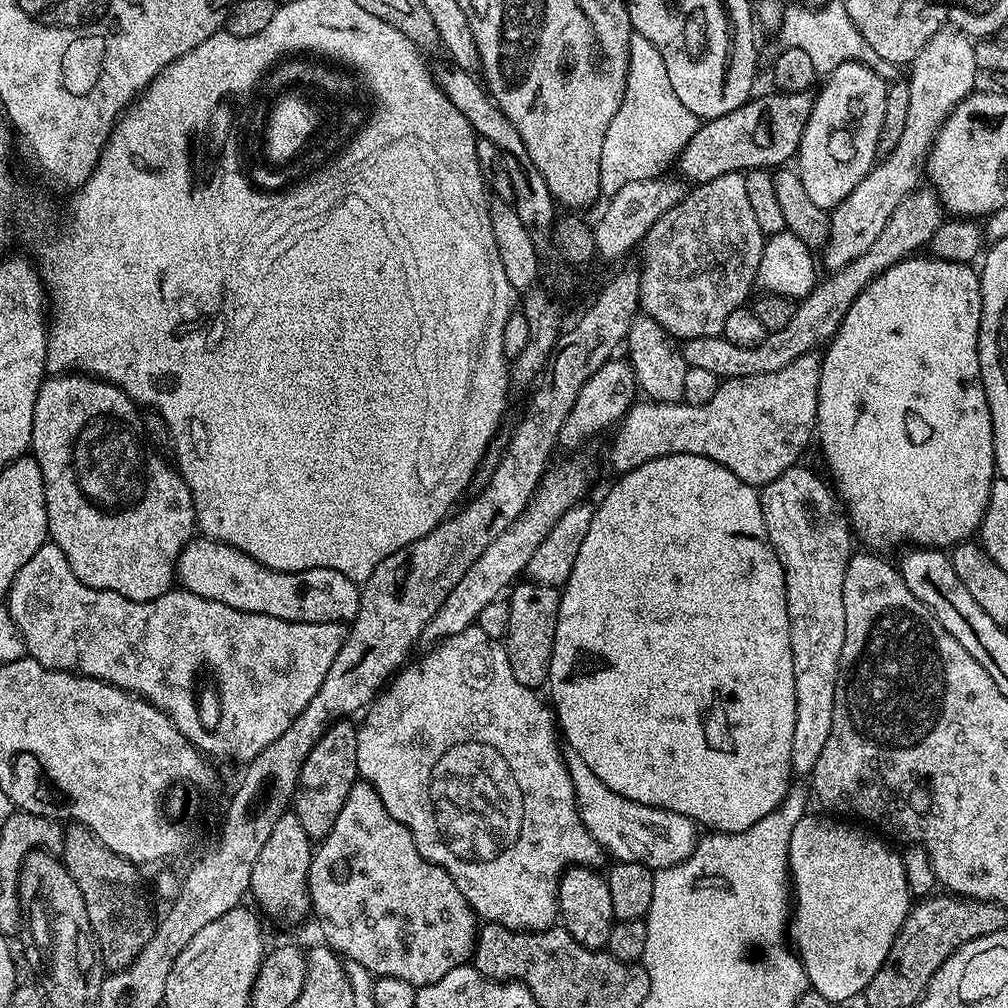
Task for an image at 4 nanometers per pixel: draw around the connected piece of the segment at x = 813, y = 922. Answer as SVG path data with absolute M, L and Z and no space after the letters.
M805 814L790 834L788 871L790 873L790 923L787 935L791 947L800 957L808 975L811 991L822 994L833 1006L843 1000L852 1000L863 993L864 988L878 974L894 938L902 930L914 897L908 891L903 855L887 848L879 835L871 836L860 828L851 828L840 818Z

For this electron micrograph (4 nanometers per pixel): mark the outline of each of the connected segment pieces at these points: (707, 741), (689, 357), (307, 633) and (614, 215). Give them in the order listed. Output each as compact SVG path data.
M674 454L674 455L673 455L673 456L663 456L663 457L662 457L662 458L654 458L654 459L653 459L653 460L651 460L651 461L650 461L650 462L646 462L646 463L645 463L645 464L643 464L643 465L642 465L642 466L638 466L638 467L637 467L637 468L635 468L635 469L634 469L634 470L630 470L630 471L629 471L629 472L625 472L625 473L623 473L623 475L621 475L621 476L620 476L620 477L619 477L619 479L617 479L617 480L620 480L620 481L618 481L618 482L617 482L617 484L616 484L616 485L614 485L614 486L613 486L613 488L612 488L612 489L610 489L610 490L609 490L609 492L608 492L608 493L606 493L606 494L605 494L605 496L604 496L604 501L602 501L602 502L601 502L601 504L600 504L600 505L599 505L599 504L598 504L598 503L597 503L597 504L596 504L596 505L595 505L595 508L594 508L594 511L593 511L593 514L592 514L592 521L591 521L591 522L590 522L590 530L586 530L586 539L585 539L585 540L583 540L583 542L582 542L582 547L581 547L581 548L579 548L579 549L578 549L578 558L574 558L574 570L570 570L570 578L569 578L569 579L568 579L568 583L567 583L567 584L565 584L565 585L564 585L564 587L563 587L563 589L562 589L562 591L561 591L561 594L560 594L560 609L559 609L559 610L558 610L558 630L557 630L557 631L556 631L556 633L555 633L555 634L554 634L554 654L553 654L553 655L552 655L552 657L551 657L551 658L550 658L550 674L549 674L549 675L548 675L548 682L547 682L547 685L546 685L546 688L547 688L547 691L549 691L549 690L550 690L550 691L552 691L552 700L551 700L551 699L550 699L550 704L551 704L551 707L552 707L552 708L553 708L553 709L554 709L554 715L555 715L555 717L556 717L556 719L557 719L557 721L558 721L558 728L559 728L559 731L560 731L560 732L561 732L561 733L562 733L562 736L563 736L563 739L564 739L564 740L565 740L565 741L566 741L566 744L567 744L567 740L566 740L566 739L568 739L568 744L567 744L567 747L568 747L568 748L569 748L569 749L571 749L571 751L573 751L573 752L576 752L576 753L577 753L577 754L578 754L578 758L582 758L582 762L586 762L586 766L590 766L590 770L594 770L594 774L598 774L598 778L602 778L602 782L603 782L603 783L604 783L604 784L605 784L605 785L606 785L606 786L610 786L610 790L614 790L614 794L622 794L622 798L630 798L630 799L631 799L631 800L633 800L633 801L634 801L634 802L638 802L638 803L639 803L639 804L645 804L645 805L646 805L646 806L654 806L654 807L655 807L655 808L665 808L665 809L666 809L666 810L674 810L674 814L682 814L682 815L683 815L683 816L685 816L685 817L686 817L686 818L690 818L690 819L691 819L691 820L694 820L694 821L696 821L696 823L697 823L697 825L700 825L700 826L703 826L703 827L704 827L704 824L705 824L705 826L706 826L706 827L708 827L708 828L705 828L705 829L708 829L708 830L711 830L711 831L712 831L712 832L741 832L741 831L742 831L742 830L746 830L746 829L747 829L747 828L749 828L749 827L750 827L750 826L754 826L754 822L758 822L758 821L759 821L759 820L761 820L761 819L762 819L762 818L766 818L766 814L770 814L770 813L771 813L771 812L772 812L772 811L774 811L774 809L776 809L776 808L777 808L777 807L778 807L778 806L779 806L779 805L780 805L780 804L781 804L781 803L782 803L782 802L783 802L783 801L784 801L784 800L787 800L787 799L788 799L788 789L789 789L789 787L790 787L790 785L791 785L791 784L792 784L792 783L793 783L793 780L794 780L794 773L793 773L793 770L792 770L792 759L791 759L791 758L790 758L790 742L791 742L791 741L792 741L792 739L793 739L793 738L794 738L794 722L795 722L795 721L796 721L796 695L795 695L795 694L794 694L794 658L793 658L793 657L792 657L792 651L791 651L791 650L790 650L790 618L789 618L789 617L788 617L788 607L787 607L787 606L786 606L786 582L785 582L785 581L784 581L784 571L783 571L783 570L782 570L782 566L781 566L781 565L780 565L780 560L779 560L779 558L777 558L777 556L776 556L776 552L775 552L775 551L774 551L774 549L773 549L773 548L772 548L772 543L770 543L770 542L769 542L769 541L768 541L768 531L767 531L767 530L766 530L766 522L765 522L765 521L764 521L764 519L763 519L763 518L762 518L762 506L761 506L761 505L760 505L760 494L759 494L759 491L757 491L757 489L756 489L756 488L755 488L755 487L753 487L753 485L750 485L750 484L747 484L747 483L746 483L746 482L742 482L742 478L738 478L738 477L737 477L737 476L735 476L735 475L734 475L734 474L730 474L730 470L726 470L726 466L718 466L718 462L714 462L714 461L713 461L713 460L711 460L711 459L710 459L710 458L702 458L702 457L701 457L701 456L699 456L699 455L698 455L698 454Z
M928 186L917 187L890 214L886 226L878 234L878 238L858 258L841 268L829 271L824 281L817 283L809 296L803 297L796 304L796 313L786 326L777 332L769 332L758 346L734 346L734 342L726 342L724 335L710 338L694 338L683 345L682 353L689 368L710 370L710 374L719 376L721 381L734 378L750 378L754 374L774 374L774 370L782 370L782 366L790 366L794 358L802 358L802 354L827 345L828 341L844 323L846 314L852 311L852 304L866 290L870 282L877 280L882 273L890 270L900 260L919 253L932 240L934 230L945 223L944 205L936 197L935 191Z
M45 542L38 550L38 554L34 554L34 558L30 558L30 562L26 562L22 570L18 570L8 591L6 607L24 638L27 655L38 661L43 668L53 668L59 672L75 672L77 676L104 680L123 692L133 692L135 696L143 696L155 708L162 710L170 717L174 726L178 726L178 730L182 730L185 738L195 748L199 748L201 753L209 757L229 756L232 760L240 760L239 762L254 759L258 754L262 754L262 750L266 750L266 746L270 746L270 742L274 742L274 738L286 734L290 722L294 722L294 718L302 714L302 710L306 710L310 698L318 694L318 686L322 686L322 678L326 678L326 670L330 670L330 662L334 662L338 650L342 650L342 642L346 635L343 624L286 622L282 618L270 618L266 614L234 610L234 606L226 606L222 602L214 602L210 598L202 598L198 594L183 590L173 590L146 602L134 602L113 592L86 586L86 582L82 582L78 574L70 570L70 562L66 562L66 554L62 554L59 546L51 542Z
M653 178L651 180L639 180L638 182L626 182L618 194L607 197L608 205L600 216L600 221L595 221L596 251L608 260L616 260L632 248L635 249L643 240L644 235L670 210L680 202L686 194L686 188L679 179L664 180L665 178Z

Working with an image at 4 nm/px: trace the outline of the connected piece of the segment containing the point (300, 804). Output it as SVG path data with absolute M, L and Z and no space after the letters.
M345 718L329 726L314 742L310 754L306 754L306 762L302 762L302 770L296 783L294 811L298 822L302 822L302 830L306 830L308 839L313 842L319 842L326 834L330 834L334 818L338 818L342 802L346 802L346 794L350 794L352 787L358 783L357 725L352 723L351 719Z

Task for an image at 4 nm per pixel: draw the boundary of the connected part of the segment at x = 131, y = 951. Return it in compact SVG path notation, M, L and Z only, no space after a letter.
M69 823L64 829L64 847L62 849L64 865L70 870L74 882L78 882L78 890L82 890L82 898L86 902L86 914L90 914L90 926L96 935L100 947L100 956L104 959L105 969L125 968L138 958L138 954L154 934L158 920L152 917L152 904L148 901L148 892L144 889L144 880L140 877L141 869L131 860L119 856L93 836L89 828L80 824Z

